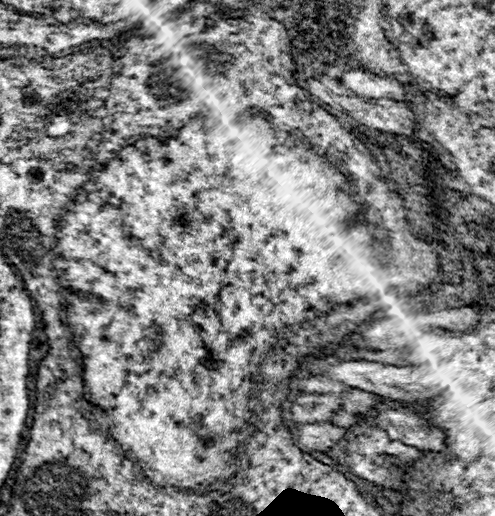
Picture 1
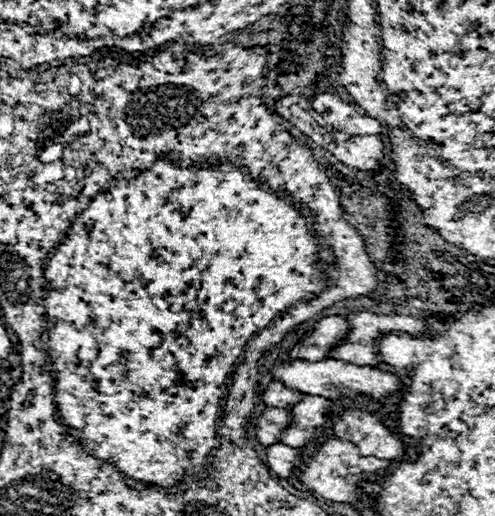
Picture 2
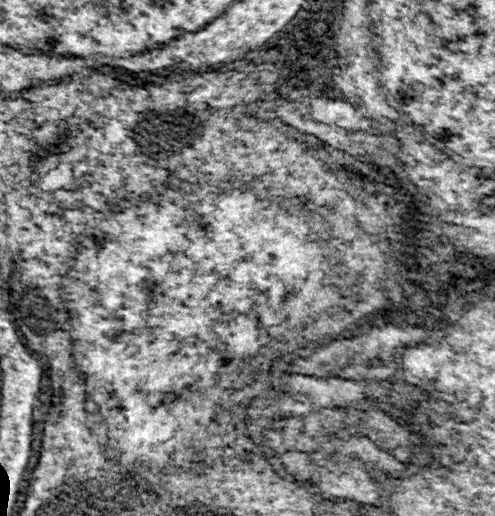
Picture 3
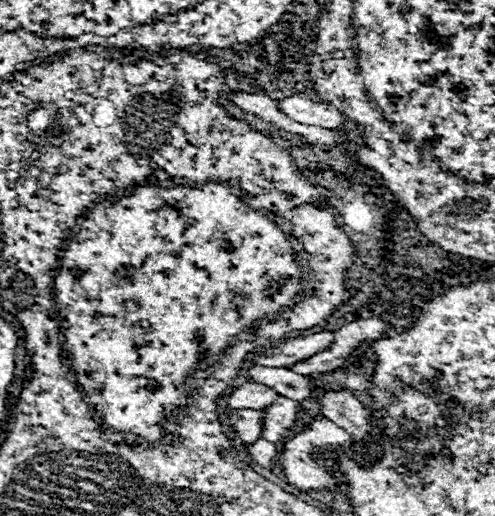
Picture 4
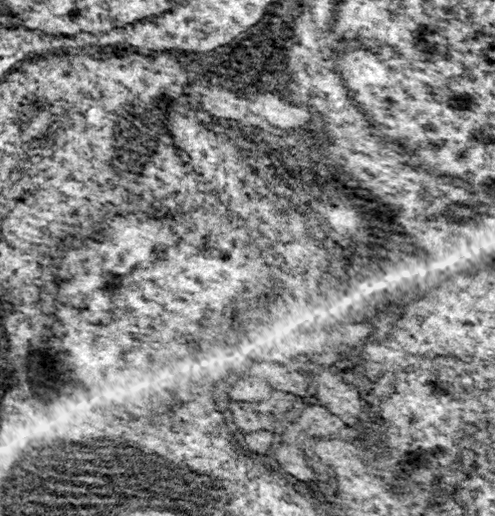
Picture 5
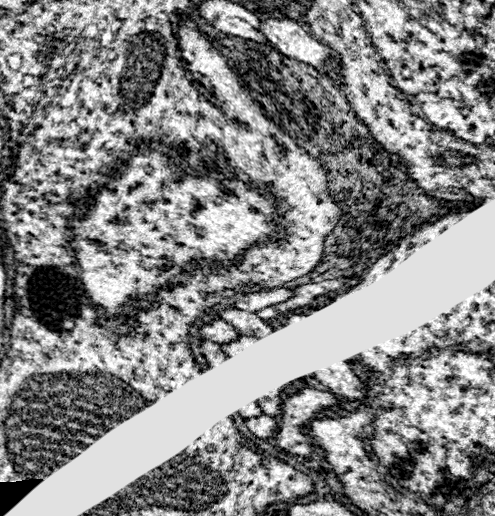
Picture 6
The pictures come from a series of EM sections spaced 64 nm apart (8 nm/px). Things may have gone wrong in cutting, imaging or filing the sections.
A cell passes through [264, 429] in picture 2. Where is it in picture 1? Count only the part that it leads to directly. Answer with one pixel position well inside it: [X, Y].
[308, 409]

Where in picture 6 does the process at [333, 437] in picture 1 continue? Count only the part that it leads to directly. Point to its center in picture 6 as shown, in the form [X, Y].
[265, 427]

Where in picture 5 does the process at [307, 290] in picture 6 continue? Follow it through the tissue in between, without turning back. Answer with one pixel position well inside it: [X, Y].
[343, 340]

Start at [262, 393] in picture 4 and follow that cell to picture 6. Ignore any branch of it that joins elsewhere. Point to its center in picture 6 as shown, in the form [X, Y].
[219, 332]

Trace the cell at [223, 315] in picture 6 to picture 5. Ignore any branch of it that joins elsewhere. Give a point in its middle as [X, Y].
[295, 383]

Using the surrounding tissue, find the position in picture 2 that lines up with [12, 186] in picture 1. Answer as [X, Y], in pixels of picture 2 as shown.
[3, 218]

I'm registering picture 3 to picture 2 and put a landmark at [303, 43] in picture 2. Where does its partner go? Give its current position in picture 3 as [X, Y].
[309, 57]

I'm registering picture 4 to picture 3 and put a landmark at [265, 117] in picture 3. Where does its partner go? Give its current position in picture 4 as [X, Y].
[250, 110]

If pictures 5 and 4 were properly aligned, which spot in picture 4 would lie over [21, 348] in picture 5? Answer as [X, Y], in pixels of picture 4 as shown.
[38, 340]

